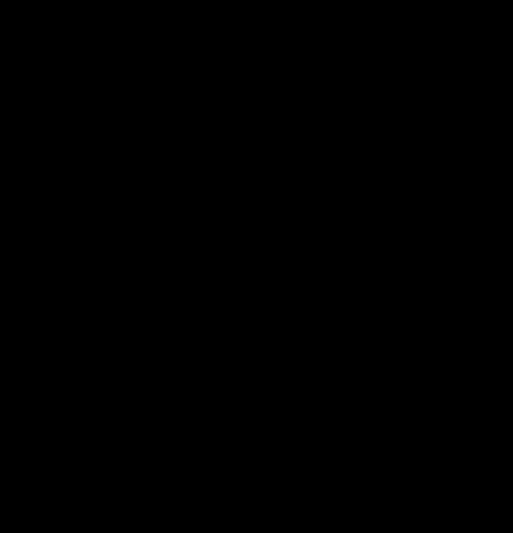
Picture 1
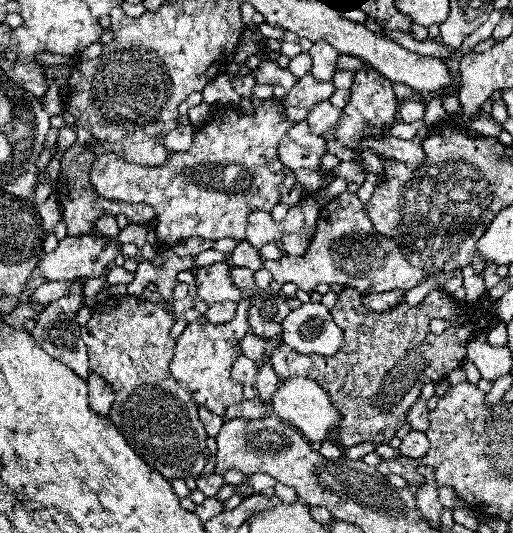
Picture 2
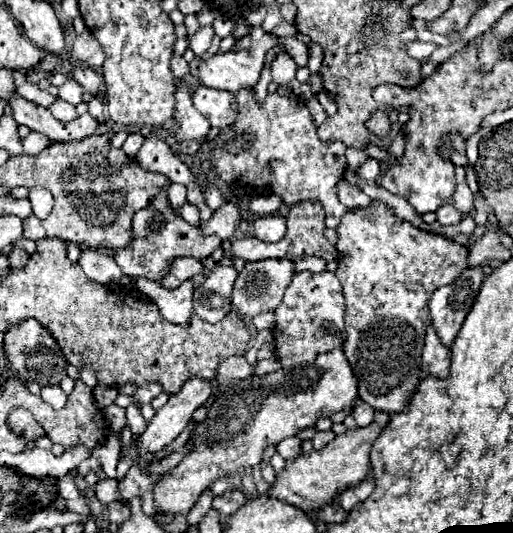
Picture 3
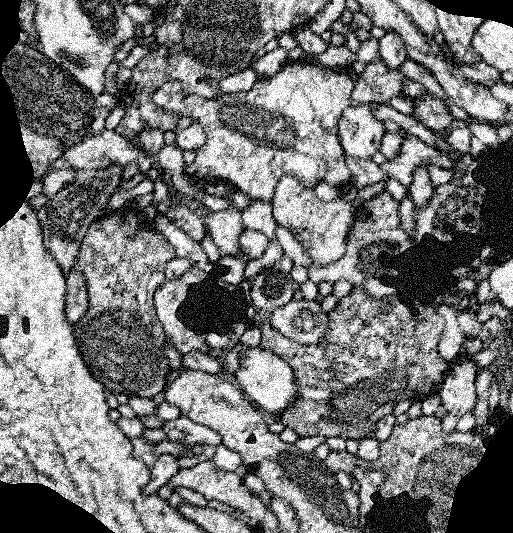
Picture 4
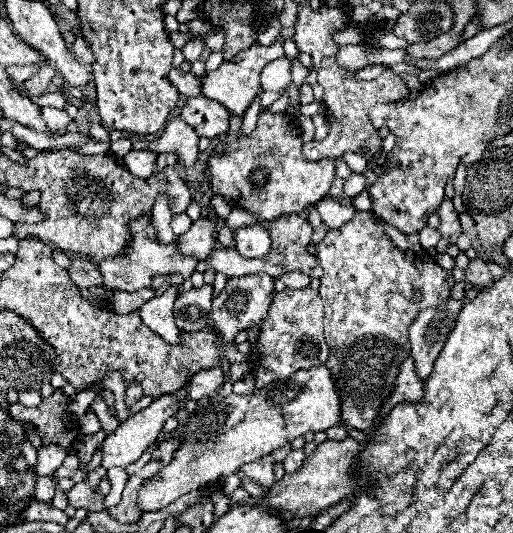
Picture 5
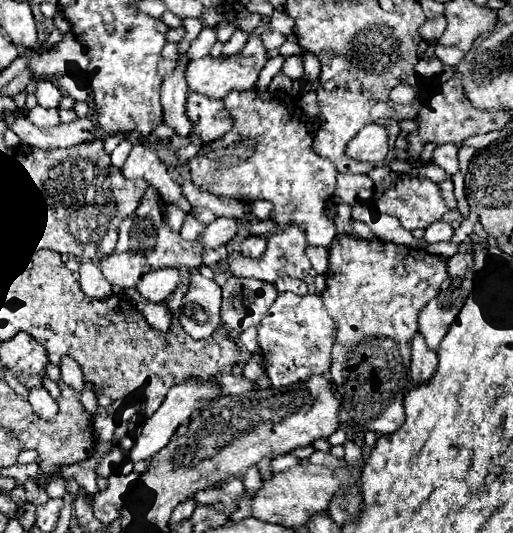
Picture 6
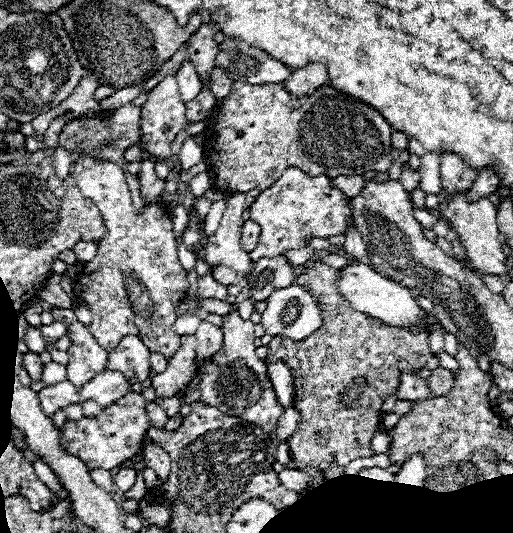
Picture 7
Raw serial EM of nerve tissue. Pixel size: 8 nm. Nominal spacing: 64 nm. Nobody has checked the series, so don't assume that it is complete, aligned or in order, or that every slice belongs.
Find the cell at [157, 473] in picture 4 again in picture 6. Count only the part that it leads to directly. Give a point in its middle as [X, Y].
[323, 529]

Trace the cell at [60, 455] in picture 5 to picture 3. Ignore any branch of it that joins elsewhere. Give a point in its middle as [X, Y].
[36, 463]

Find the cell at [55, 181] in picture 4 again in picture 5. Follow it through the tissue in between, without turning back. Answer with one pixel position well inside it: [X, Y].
[429, 238]

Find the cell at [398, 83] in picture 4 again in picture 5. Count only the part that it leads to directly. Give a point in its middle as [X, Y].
[236, 83]

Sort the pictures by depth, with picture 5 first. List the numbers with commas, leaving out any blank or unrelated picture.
5, 3, 6, 7, 2, 4

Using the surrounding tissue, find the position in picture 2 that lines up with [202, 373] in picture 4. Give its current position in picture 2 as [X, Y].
[239, 420]

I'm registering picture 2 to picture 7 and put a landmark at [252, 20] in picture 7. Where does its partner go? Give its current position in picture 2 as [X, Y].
[27, 360]

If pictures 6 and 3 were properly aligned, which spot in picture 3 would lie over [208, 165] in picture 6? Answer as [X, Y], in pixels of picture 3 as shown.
[222, 153]

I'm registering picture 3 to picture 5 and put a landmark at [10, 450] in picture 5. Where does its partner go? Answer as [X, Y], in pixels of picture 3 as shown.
[37, 450]

